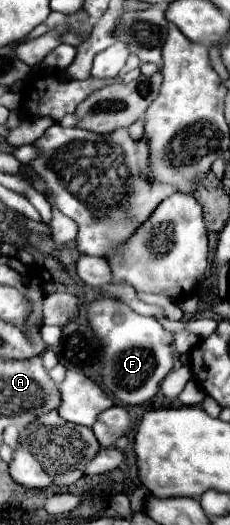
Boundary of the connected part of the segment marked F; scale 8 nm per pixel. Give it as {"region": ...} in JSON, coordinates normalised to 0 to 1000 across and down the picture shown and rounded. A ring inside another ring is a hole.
{"region":[[[435,570],[391,577],[383,611],[452,661],[443,730],[461,745],[496,752],[504,764],[557,771],[652,764],[687,749],[696,726],[757,699],[757,672],[739,665],[757,638],[730,634],[687,608],[600,600],[548,577],[496,570]]]}

